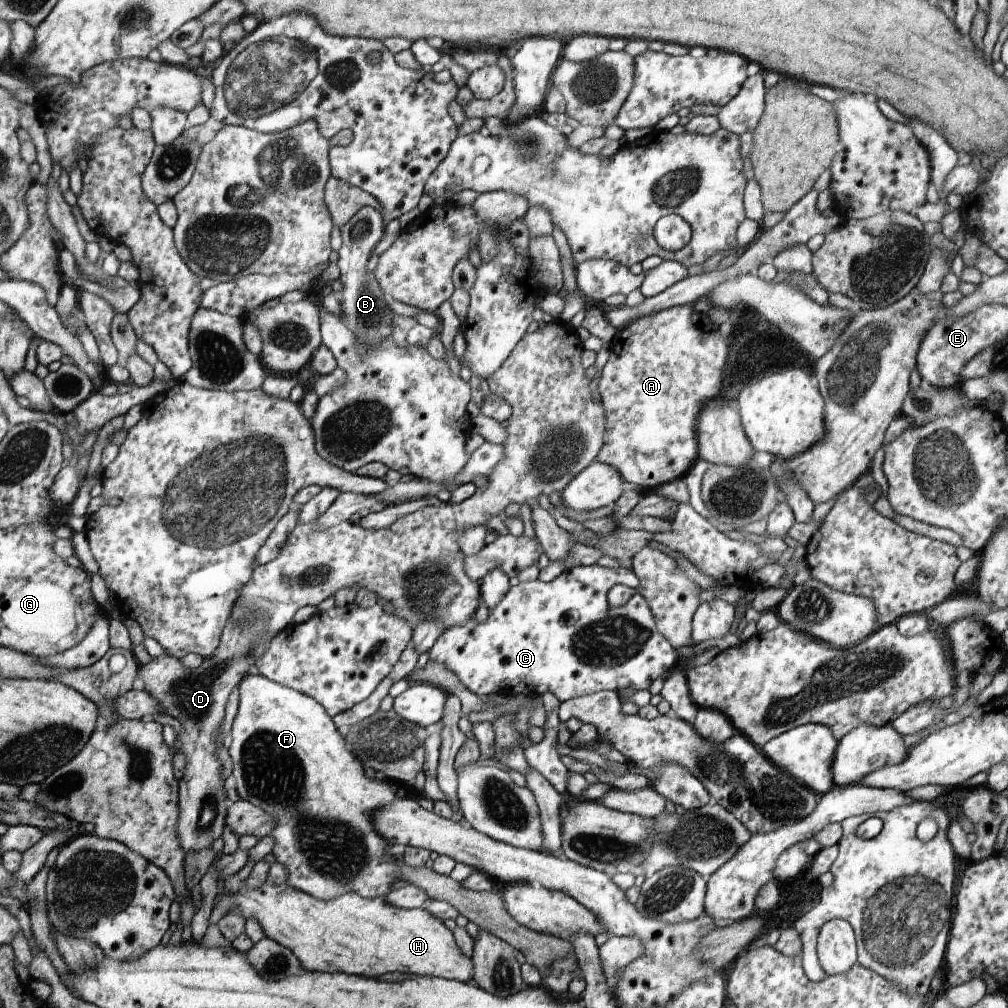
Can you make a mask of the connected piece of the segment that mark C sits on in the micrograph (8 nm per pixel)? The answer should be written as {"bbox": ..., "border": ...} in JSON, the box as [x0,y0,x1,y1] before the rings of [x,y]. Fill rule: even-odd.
{"bbox":[429,565,676,702],"border":[[[590,565],[564,571],[549,583],[540,579],[519,582],[496,607],[489,610],[484,624],[478,624],[474,616],[466,624],[454,625],[454,628],[442,632],[429,650],[429,662],[443,664],[470,692],[478,696],[504,693],[532,697],[552,692],[564,702],[600,691],[648,689],[656,678],[666,677],[676,664],[674,648],[666,636],[658,636],[657,622],[654,622],[655,616],[650,612],[649,601],[640,592],[637,591],[621,607],[610,606],[606,595],[616,584],[640,588],[641,581],[632,569]]]}

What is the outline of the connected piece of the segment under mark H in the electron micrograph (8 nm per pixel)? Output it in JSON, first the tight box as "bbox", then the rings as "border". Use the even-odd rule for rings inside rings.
{"bbox":[209,883,473,983],"border":[[[264,883],[256,889],[245,885],[238,893],[224,892],[222,898],[215,899],[209,922],[217,922],[225,918],[230,911],[238,911],[243,919],[254,918],[262,926],[266,937],[271,938],[289,948],[300,961],[304,970],[321,973],[346,973],[378,978],[390,973],[404,973],[409,976],[440,977],[456,979],[465,983],[473,982],[473,958],[466,956],[457,944],[453,931],[443,921],[434,916],[426,907],[422,909],[399,909],[388,904],[383,897],[369,899],[358,893],[349,892],[329,901],[321,901],[308,893],[288,886]]]}

